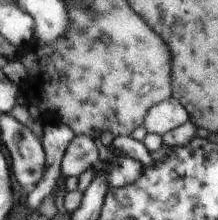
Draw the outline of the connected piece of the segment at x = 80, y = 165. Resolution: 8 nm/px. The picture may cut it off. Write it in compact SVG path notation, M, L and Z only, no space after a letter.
M78 134L67 150L63 162L63 173L66 176L77 176L86 173L88 169L96 168L102 163L102 151L95 139L85 134Z

